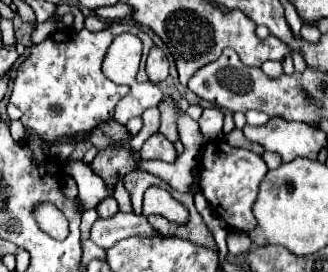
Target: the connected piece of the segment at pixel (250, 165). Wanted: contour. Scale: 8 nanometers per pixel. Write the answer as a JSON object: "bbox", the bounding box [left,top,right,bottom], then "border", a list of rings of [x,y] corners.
{"bbox":[200,141,268,231],"border":[[[212,141],[204,147],[200,161],[200,189],[210,207],[236,231],[252,231],[256,219],[252,215],[252,203],[258,195],[258,185],[264,179],[268,167],[264,159],[248,149],[230,147],[226,141]]]}

